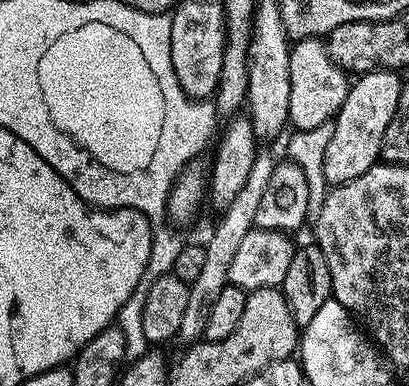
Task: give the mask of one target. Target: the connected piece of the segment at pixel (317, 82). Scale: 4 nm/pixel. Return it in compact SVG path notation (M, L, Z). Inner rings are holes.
M315 37L295 42L289 48L288 54L290 55L290 115L288 119L291 128L296 131L313 129L333 120L348 94L349 74L336 66L330 59L327 44Z

